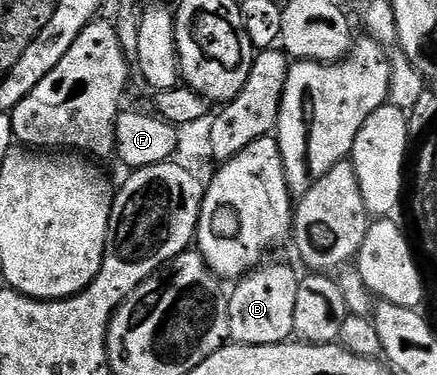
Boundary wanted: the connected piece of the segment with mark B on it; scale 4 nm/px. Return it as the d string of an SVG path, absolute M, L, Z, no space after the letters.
M270 262L262 263L261 267L254 268L248 276L236 281L235 287L237 288L228 293L229 298L229 340L235 344L246 344L247 346L271 346L272 344L286 343L294 335L295 328L295 304L296 304L296 292L299 281L298 274L292 272L285 264L269 264Z

